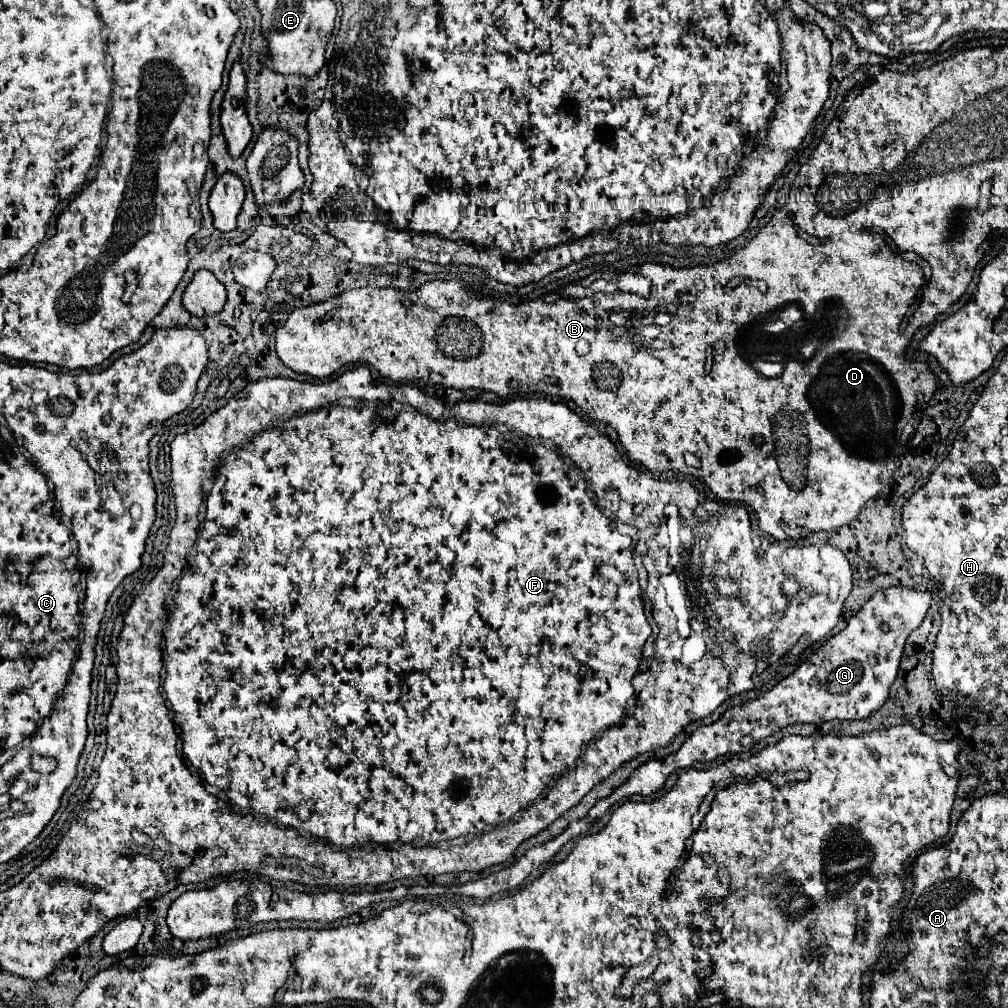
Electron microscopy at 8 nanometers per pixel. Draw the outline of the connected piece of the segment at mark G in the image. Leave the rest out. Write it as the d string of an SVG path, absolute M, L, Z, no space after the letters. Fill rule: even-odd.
M892 586L892 588L880 588L878 592L872 594L872 598L848 620L848 626L838 632L836 636L832 636L826 644L822 644L808 660L808 664L800 664L796 668L796 672L792 672L788 678L780 680L772 690L768 690L766 694L758 696L756 700L748 700L740 706L734 706L730 710L726 710L722 714L720 720L716 720L710 726L700 726L694 734L690 734L684 744L680 746L678 752L674 752L672 756L664 756L660 760L648 760L646 764L642 764L640 768L636 768L632 772L632 776L616 788L616 802L640 794L640 796L650 796L652 792L656 792L658 788L662 788L662 782L676 770L676 768L688 768L694 762L712 762L714 758L718 758L720 754L740 754L751 749L758 743L758 740L776 734L776 730L790 726L790 724L824 724L830 720L864 720L868 718L872 712L876 712L880 706L884 706L884 702L888 700L890 688L896 680L898 674L898 666L900 666L900 658L904 652L904 642L906 638L922 624L928 608L930 608L930 600L932 600L932 592L926 590L910 590L910 588L902 588L902 586ZM750 736L749 744L743 743L742 738Z

